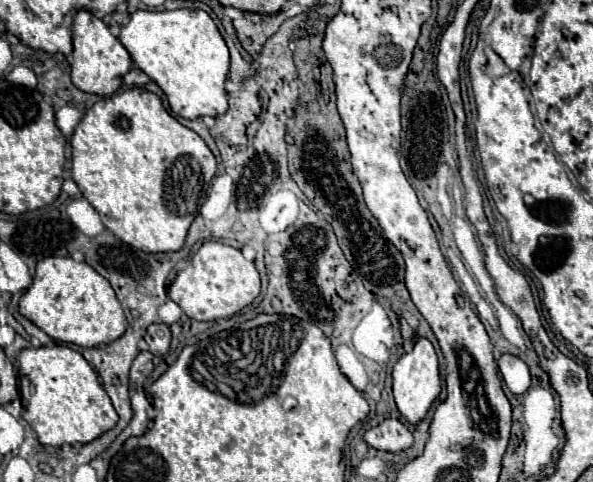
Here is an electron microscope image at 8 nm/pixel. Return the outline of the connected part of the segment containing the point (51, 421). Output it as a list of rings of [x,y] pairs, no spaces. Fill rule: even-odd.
[[[64,345],[30,347],[18,355],[18,377],[22,395],[22,417],[36,431],[42,445],[90,443],[118,421],[118,415],[88,361]]]

